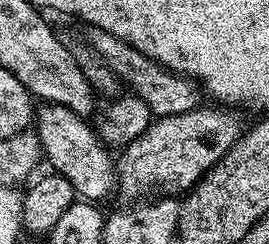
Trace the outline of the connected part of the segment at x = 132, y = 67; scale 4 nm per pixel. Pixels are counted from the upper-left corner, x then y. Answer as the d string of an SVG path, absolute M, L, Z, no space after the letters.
M93 29L91 33L90 43L93 49L105 58L105 64L117 74L121 83L131 93L146 100L146 104L156 118L178 116L182 112L190 112L201 105L202 94L193 79L188 78L185 74L175 74L172 70L166 69L150 56L138 52L138 48L126 44L126 40L118 40L118 36L114 36L110 32Z

